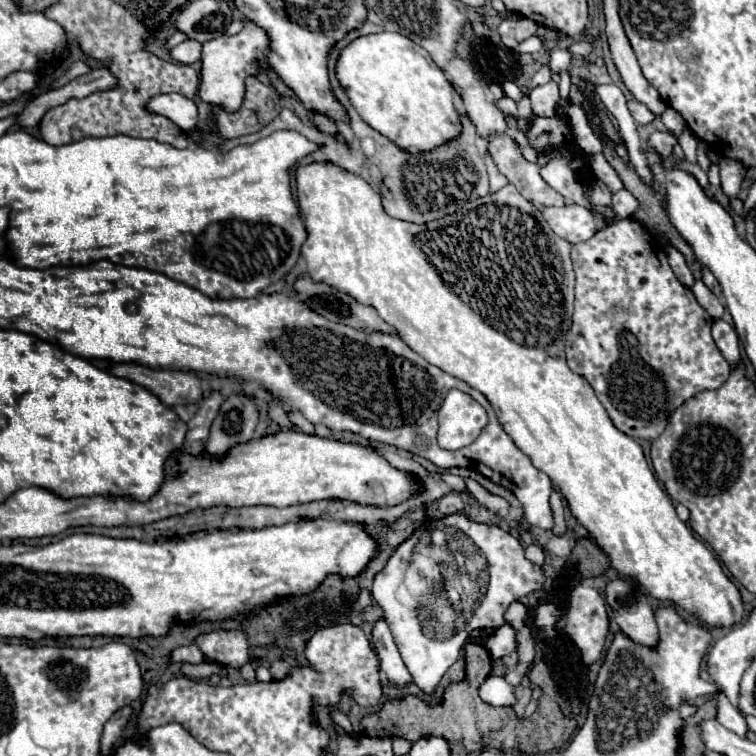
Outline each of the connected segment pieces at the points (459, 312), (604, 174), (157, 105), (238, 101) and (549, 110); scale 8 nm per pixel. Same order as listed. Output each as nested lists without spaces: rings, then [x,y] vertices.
[[[308,164],[308,166],[300,166],[296,170],[296,182],[298,182],[298,206],[300,206],[300,212],[304,216],[304,224],[306,224],[306,230],[308,230],[308,240],[302,246],[302,256],[304,256],[306,266],[308,266],[308,276],[314,282],[324,282],[328,286],[336,286],[336,290],[344,290],[344,294],[356,298],[360,304],[376,308],[380,318],[384,318],[384,322],[394,326],[400,340],[404,340],[416,354],[420,354],[424,360],[438,366],[440,370],[448,372],[450,376],[454,376],[458,380],[464,380],[472,388],[480,390],[488,398],[488,402],[492,404],[494,412],[498,414],[498,422],[504,428],[504,432],[532,460],[532,464],[538,470],[542,470],[546,476],[550,476],[552,484],[556,484],[560,488],[562,496],[568,502],[568,508],[570,508],[572,516],[588,530],[590,538],[608,554],[610,564],[612,564],[612,568],[618,570],[618,574],[622,574],[624,578],[636,580],[648,592],[650,598],[668,600],[668,602],[680,606],[682,610],[690,612],[692,616],[696,616],[702,624],[706,624],[710,628],[732,628],[742,620],[744,602],[742,602],[740,590],[722,572],[722,566],[718,564],[714,554],[704,546],[704,542],[696,540],[690,526],[676,516],[674,504],[672,504],[670,496],[660,488],[658,480],[654,478],[654,474],[652,474],[652,470],[650,470],[650,466],[644,458],[642,446],[634,438],[626,436],[624,432],[620,432],[612,424],[612,420],[608,418],[608,414],[602,408],[600,400],[596,398],[592,386],[580,374],[574,374],[568,368],[566,356],[564,356],[564,340],[566,340],[566,330],[572,324],[572,302],[574,302],[574,270],[572,270],[572,262],[570,262],[570,248],[572,246],[552,232],[552,228],[544,220],[542,212],[536,210],[532,206],[532,202],[528,202],[512,184],[508,184],[502,190],[498,190],[496,194],[488,194],[484,198],[466,202],[454,214],[440,218],[440,224],[438,224],[440,270],[438,270],[430,262],[430,258],[424,254],[422,242],[420,242],[420,236],[428,228],[388,216],[382,208],[380,194],[376,194],[368,186],[368,182],[364,182],[356,174],[350,174],[350,172],[346,172],[346,170],[342,170],[334,164]]]
[[[600,152],[590,156],[590,166],[592,166],[596,178],[600,178],[602,182],[606,182],[606,186],[610,188],[612,194],[618,192],[618,190],[622,190],[622,182],[620,182],[620,178],[618,178],[618,174],[612,170],[612,166],[604,160],[604,156],[602,156]]]
[[[178,93],[152,96],[146,104],[146,110],[172,120],[184,132],[194,130],[199,119],[195,102]]]
[[[246,22],[242,32],[236,36],[220,36],[216,40],[204,42],[202,50],[202,82],[198,96],[202,102],[222,106],[228,112],[234,112],[242,106],[244,100],[244,80],[250,74],[256,74],[256,62],[268,54],[268,36],[262,28],[252,22]]]
[[[548,82],[546,86],[538,86],[530,92],[530,102],[532,102],[532,112],[534,116],[544,116],[544,118],[552,118],[554,116],[554,104],[558,102],[560,94],[558,94],[558,84],[556,82]]]

